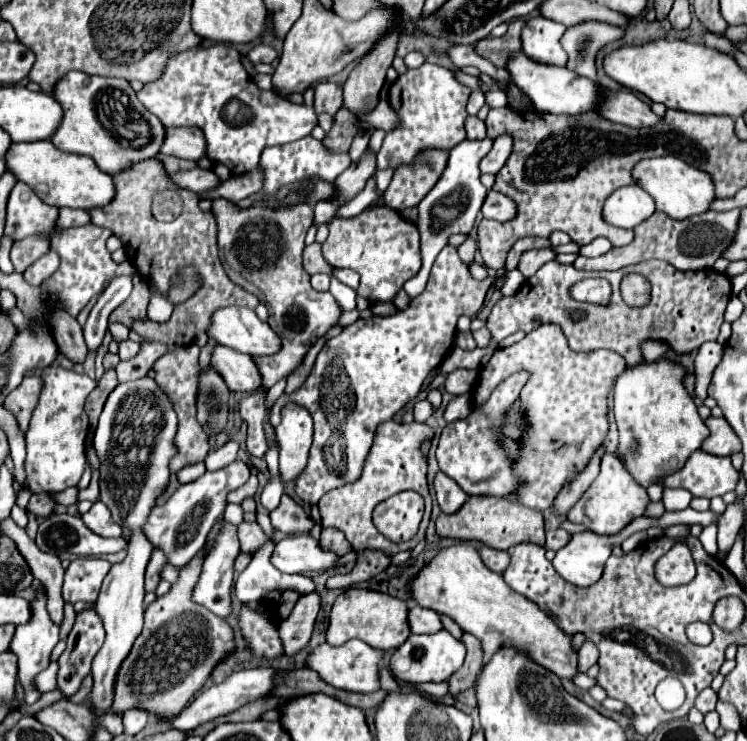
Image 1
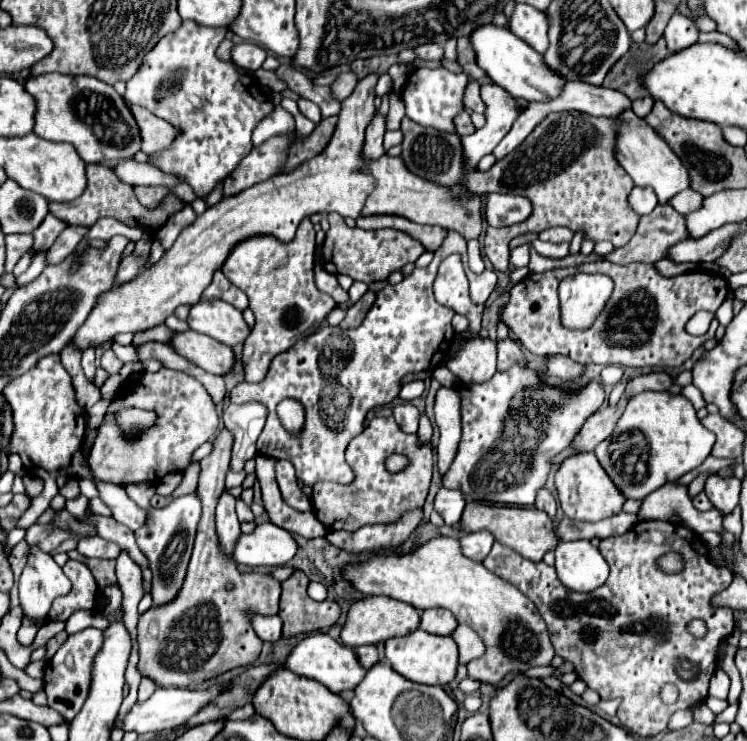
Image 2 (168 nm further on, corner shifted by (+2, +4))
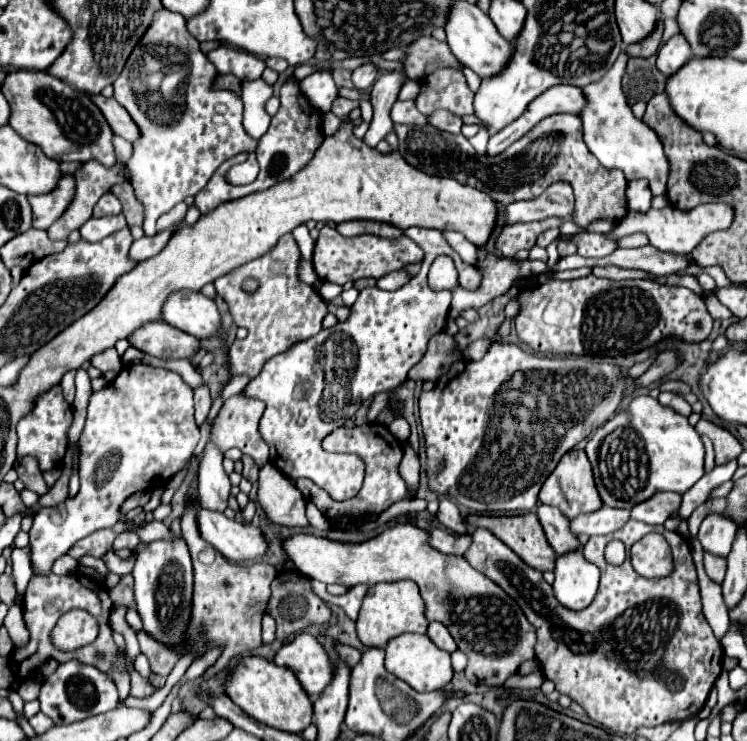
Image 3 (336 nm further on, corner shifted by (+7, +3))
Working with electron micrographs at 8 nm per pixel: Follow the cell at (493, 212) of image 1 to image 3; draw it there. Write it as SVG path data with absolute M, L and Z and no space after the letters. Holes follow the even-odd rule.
M554 182L538 198L526 202L514 202L506 206L506 220L514 222L540 222L546 218L560 218L560 234L570 236L586 232L572 220L574 212L574 194L568 182Z

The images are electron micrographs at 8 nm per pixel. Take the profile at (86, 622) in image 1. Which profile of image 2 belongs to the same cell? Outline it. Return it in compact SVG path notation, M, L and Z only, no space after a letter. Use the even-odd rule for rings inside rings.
M87 627L79 633L73 633L67 637L67 641L59 647L59 651L47 663L47 669L45 669L47 701L63 717L67 717L67 721L71 721L79 713L81 705L85 703L85 697L89 691L89 681L91 681L89 669L91 669L91 663L93 663L97 649L101 649L101 637L103 637L101 631L95 627Z

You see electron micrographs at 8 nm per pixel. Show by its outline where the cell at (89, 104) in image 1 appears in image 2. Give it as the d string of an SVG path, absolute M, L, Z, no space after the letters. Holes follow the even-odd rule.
M43 73L29 77L25 89L37 99L35 135L47 141L71 143L85 163L129 159L141 151L139 125L113 85L87 75Z

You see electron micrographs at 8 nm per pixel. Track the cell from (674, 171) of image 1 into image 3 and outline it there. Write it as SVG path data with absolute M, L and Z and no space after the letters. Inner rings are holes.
M622 52L618 62L608 70L608 74L604 74L598 82L592 82L582 88L584 98L586 98L586 106L580 112L584 142L588 150L600 160L602 166L620 168L626 180L648 178L652 194L658 196L666 192L668 162L664 158L664 150L656 132L650 126L646 126L642 120L638 120L632 114L632 108L628 106L628 100L622 90L622 76L626 70L626 62L628 58Z

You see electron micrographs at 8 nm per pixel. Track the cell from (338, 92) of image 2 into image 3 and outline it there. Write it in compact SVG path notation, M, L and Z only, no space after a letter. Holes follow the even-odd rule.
M364 64L364 66L356 68L356 70L354 70L354 76L352 76L354 86L356 86L358 90L368 90L368 88L374 84L376 74L378 74L378 66L374 66L374 64Z

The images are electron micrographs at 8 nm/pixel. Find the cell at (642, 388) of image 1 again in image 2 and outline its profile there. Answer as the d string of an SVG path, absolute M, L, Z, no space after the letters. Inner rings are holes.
M643 391L629 399L613 435L595 447L595 455L627 499L643 499L657 487L699 467L713 443L713 433L701 425L691 401L685 401L683 395Z

